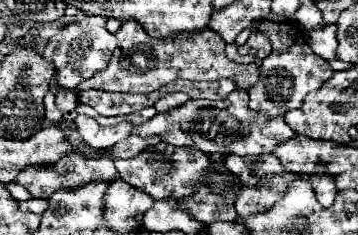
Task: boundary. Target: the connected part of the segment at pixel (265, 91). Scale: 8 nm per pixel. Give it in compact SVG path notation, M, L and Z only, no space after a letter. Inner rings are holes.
M271 21L252 22L251 25L256 27L257 31L267 33L267 37L271 39L271 53L269 57L265 57L259 67L261 67L261 79L257 81L257 87L249 87L249 107L257 113L265 113L269 117L277 117L277 115L285 115L291 109L301 107L303 97L311 91L317 91L327 79L331 79L333 71L329 69L327 61L317 57L309 43L307 43L307 33L301 31L297 25L293 23L271 23Z

